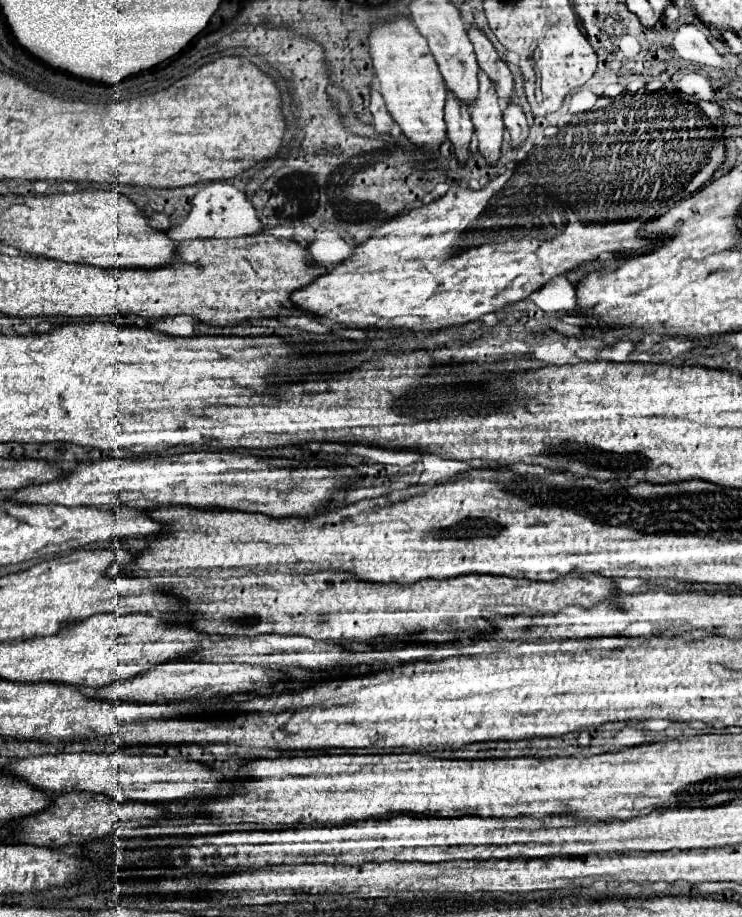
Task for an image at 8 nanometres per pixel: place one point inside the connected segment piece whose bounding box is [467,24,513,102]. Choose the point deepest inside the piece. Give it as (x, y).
(489, 61)

